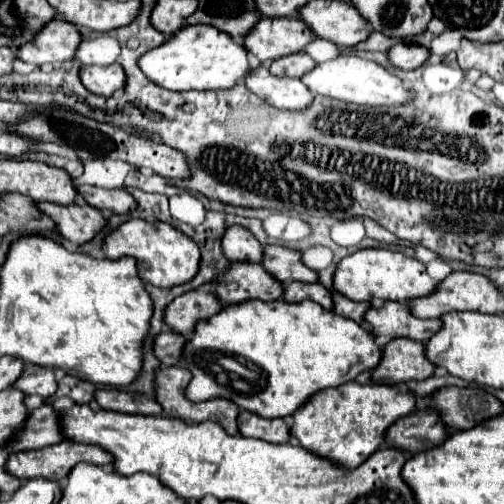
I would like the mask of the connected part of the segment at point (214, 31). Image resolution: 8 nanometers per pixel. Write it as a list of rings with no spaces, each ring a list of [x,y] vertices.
[[[187,25],[185,29],[181,29],[181,33],[175,33],[165,45],[145,53],[139,65],[153,83],[171,91],[231,89],[253,71],[249,65],[247,47],[233,41],[231,35],[211,25]]]

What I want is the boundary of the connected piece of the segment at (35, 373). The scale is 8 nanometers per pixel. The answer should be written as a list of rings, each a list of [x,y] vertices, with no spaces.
[[[27,363],[21,377],[13,383],[13,387],[23,391],[25,395],[39,395],[45,399],[55,393],[57,381],[55,381],[55,375],[51,369]]]

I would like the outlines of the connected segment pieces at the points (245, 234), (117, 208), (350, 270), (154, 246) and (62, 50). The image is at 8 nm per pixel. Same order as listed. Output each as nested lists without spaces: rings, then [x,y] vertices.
[[[239,225],[227,227],[223,241],[221,241],[221,251],[229,261],[259,263],[263,257],[263,245],[255,239],[251,231]]]
[[[79,185],[77,193],[91,207],[107,211],[107,213],[129,213],[133,205],[137,205],[125,189],[101,189],[93,185]]]
[[[359,249],[347,255],[335,269],[333,289],[351,301],[399,301],[407,303],[415,297],[429,295],[437,287],[437,281],[427,275],[421,261],[389,249]]]
[[[127,219],[125,223],[121,223],[109,235],[105,235],[101,249],[109,259],[117,259],[123,255],[135,257],[139,277],[155,287],[173,287],[189,281],[197,273],[201,259],[193,239],[189,239],[169,223],[163,221],[149,223],[145,219]]]
[[[63,19],[49,21],[51,25],[33,39],[29,45],[23,45],[17,53],[21,61],[43,65],[43,63],[63,63],[75,59],[75,53],[83,41],[81,31]]]

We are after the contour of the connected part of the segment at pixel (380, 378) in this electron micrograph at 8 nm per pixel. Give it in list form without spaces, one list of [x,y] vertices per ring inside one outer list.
[[[399,337],[383,347],[379,365],[371,369],[371,381],[385,385],[423,381],[433,373],[433,369],[435,367],[423,353],[423,343]]]

